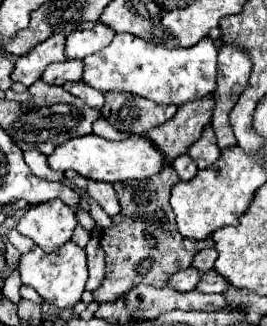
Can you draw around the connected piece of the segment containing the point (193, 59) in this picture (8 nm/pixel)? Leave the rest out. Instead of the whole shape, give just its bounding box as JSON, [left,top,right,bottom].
[82,33,218,105]

